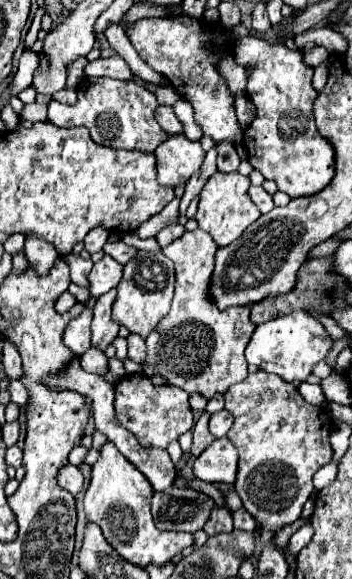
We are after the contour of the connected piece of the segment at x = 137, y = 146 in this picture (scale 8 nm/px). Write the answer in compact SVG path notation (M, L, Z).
M83 78L79 82L77 96L79 100L75 106L67 106L53 100L49 104L49 120L63 128L85 126L95 144L117 150L151 152L167 138L167 132L163 132L157 120L153 118L153 112L159 106L155 96L147 88L135 84L133 80L121 82L113 78Z

